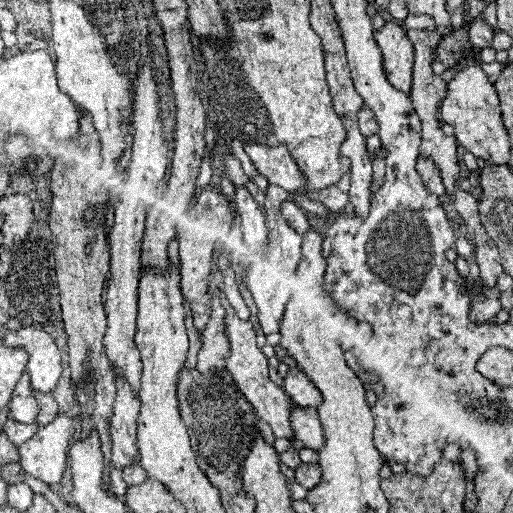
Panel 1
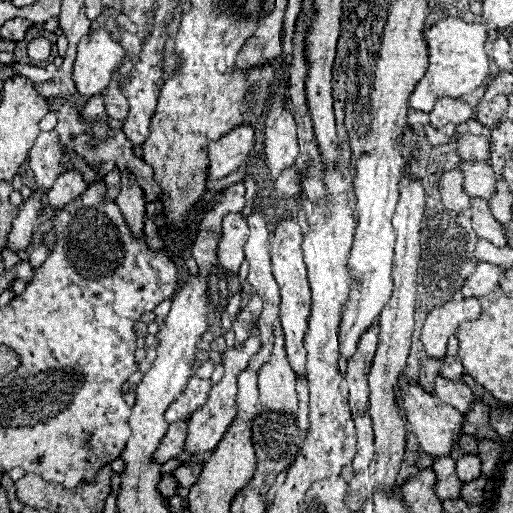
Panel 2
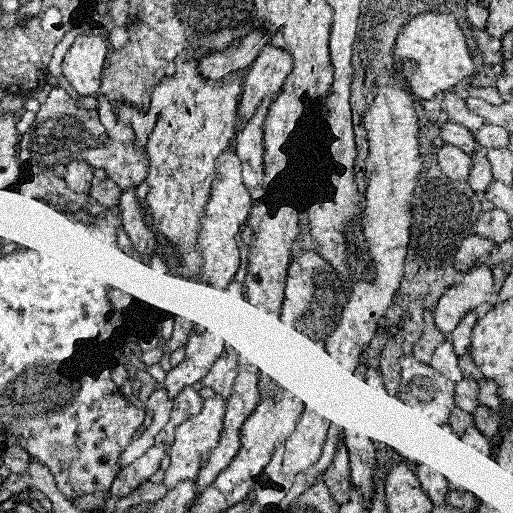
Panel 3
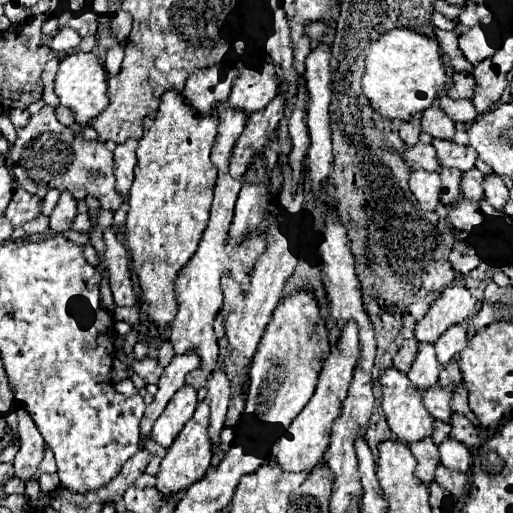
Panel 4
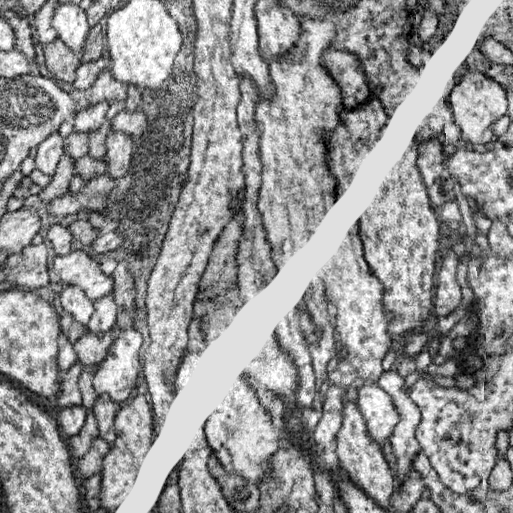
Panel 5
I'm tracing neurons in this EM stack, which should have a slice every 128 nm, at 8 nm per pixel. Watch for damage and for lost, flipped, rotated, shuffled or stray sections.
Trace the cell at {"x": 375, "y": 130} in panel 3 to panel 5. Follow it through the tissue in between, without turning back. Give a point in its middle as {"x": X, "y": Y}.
{"x": 236, "y": 427}

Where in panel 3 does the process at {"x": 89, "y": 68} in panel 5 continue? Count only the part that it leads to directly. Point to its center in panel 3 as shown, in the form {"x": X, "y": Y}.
{"x": 491, "y": 95}

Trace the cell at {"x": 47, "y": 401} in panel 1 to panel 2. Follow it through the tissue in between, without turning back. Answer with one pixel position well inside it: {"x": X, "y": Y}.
{"x": 430, "y": 369}

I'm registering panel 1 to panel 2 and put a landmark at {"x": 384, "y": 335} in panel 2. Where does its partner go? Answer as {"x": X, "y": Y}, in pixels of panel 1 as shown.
{"x": 101, "y": 357}

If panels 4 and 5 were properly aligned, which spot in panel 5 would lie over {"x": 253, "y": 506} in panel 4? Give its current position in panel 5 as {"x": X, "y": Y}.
{"x": 291, "y": 490}

